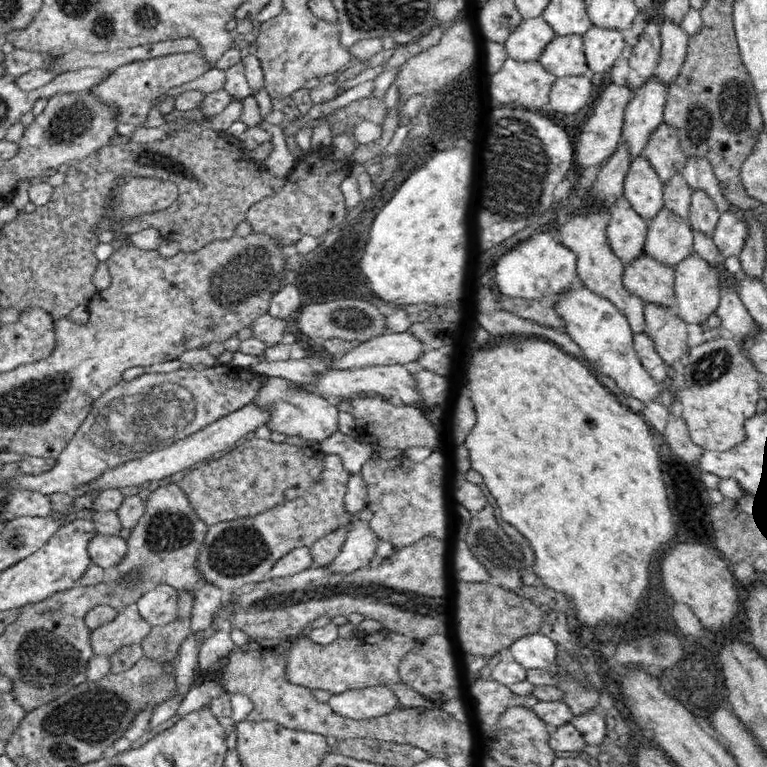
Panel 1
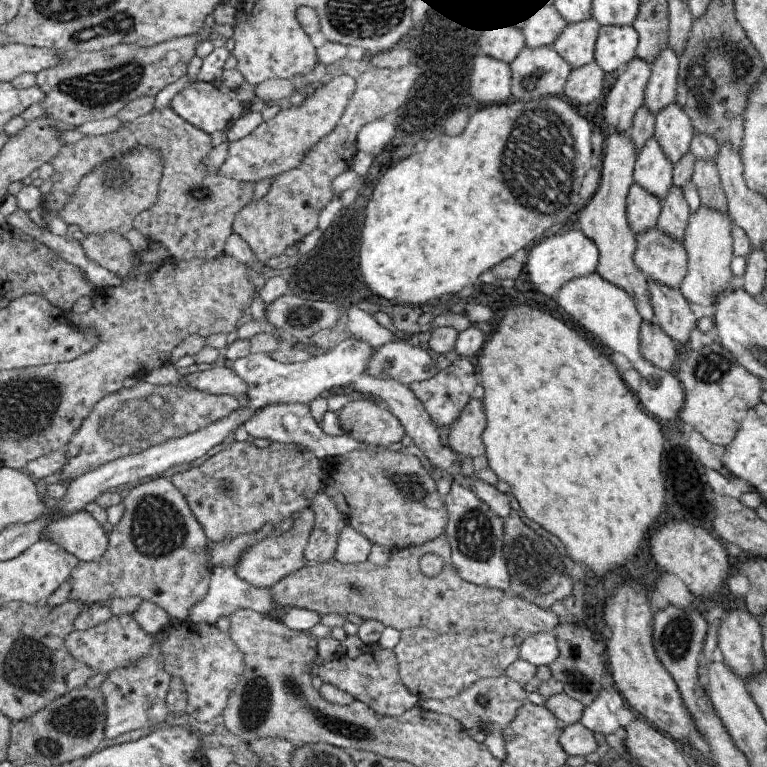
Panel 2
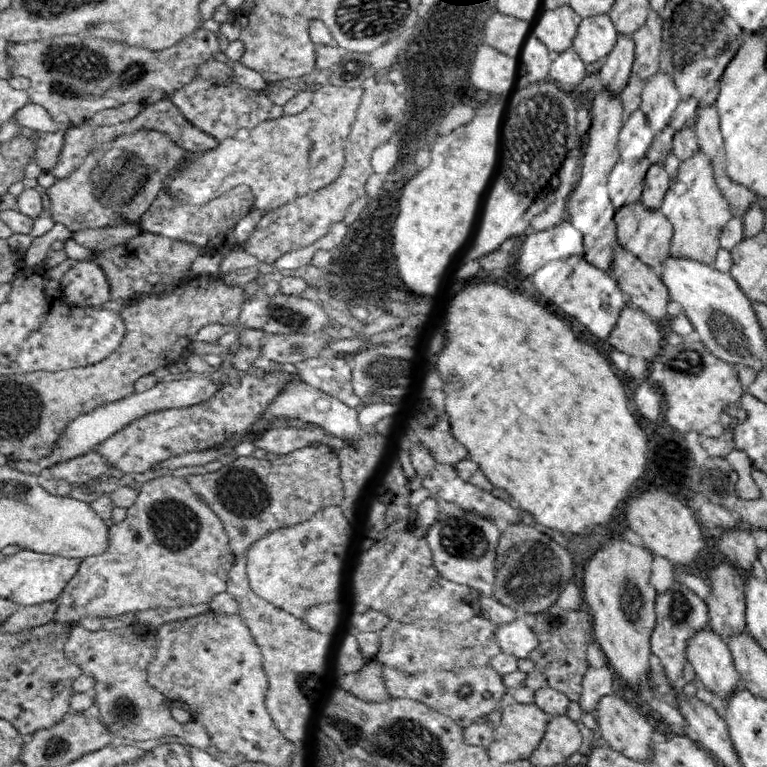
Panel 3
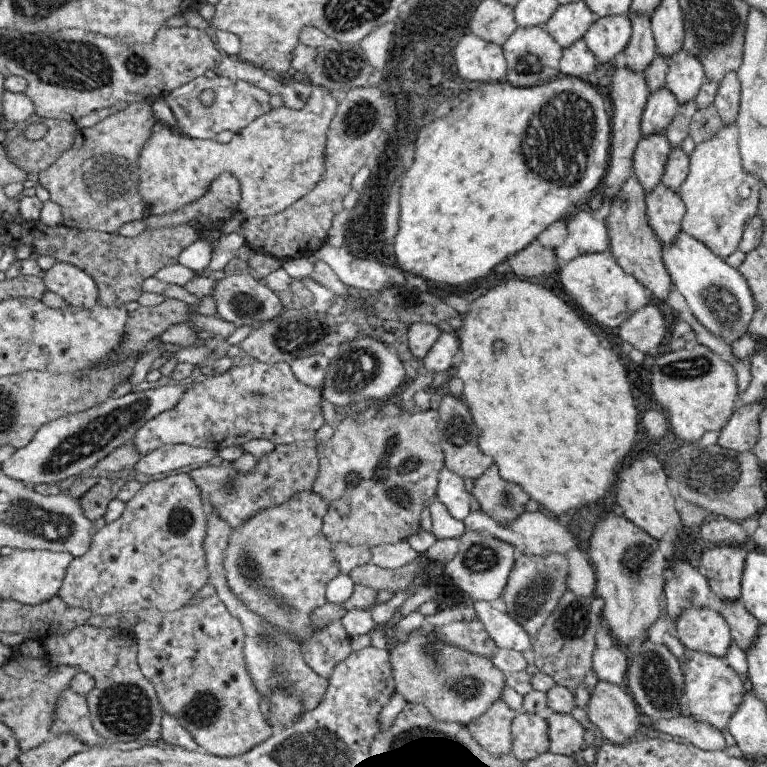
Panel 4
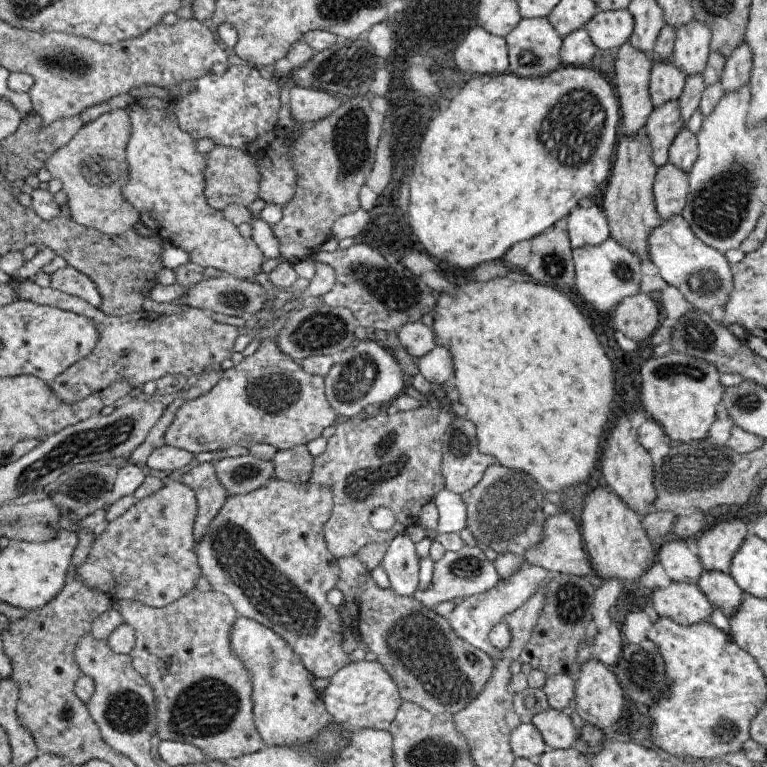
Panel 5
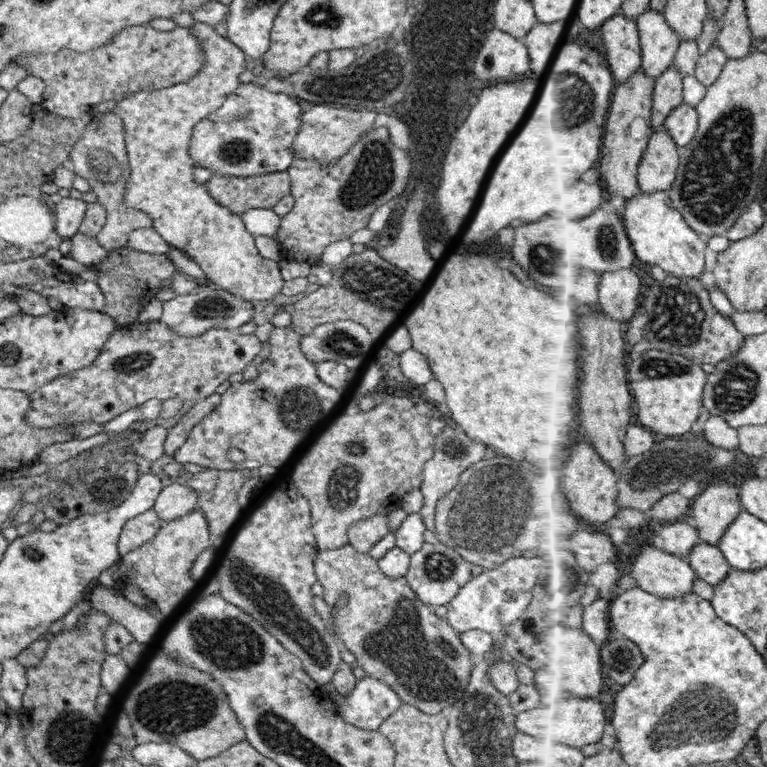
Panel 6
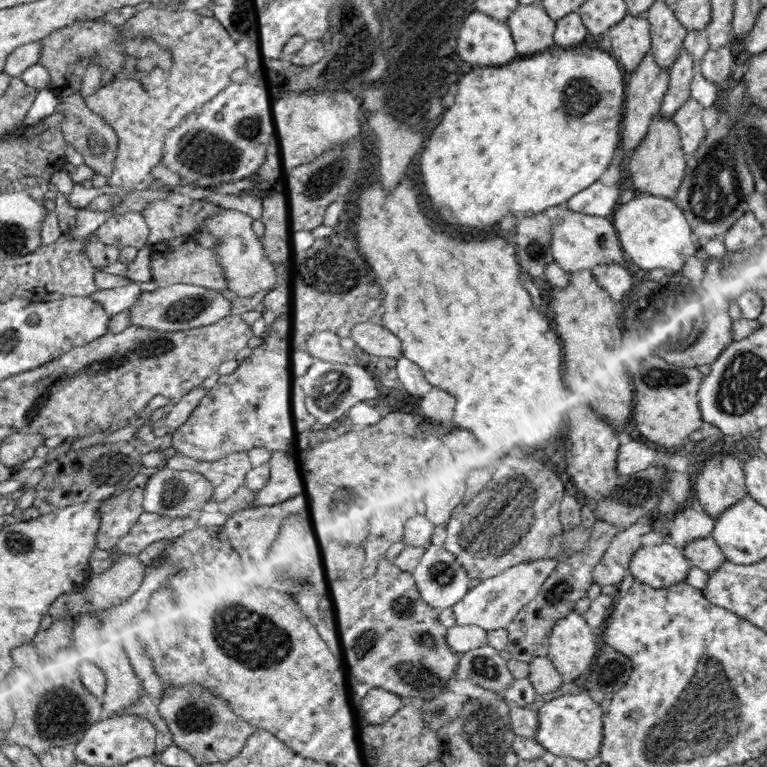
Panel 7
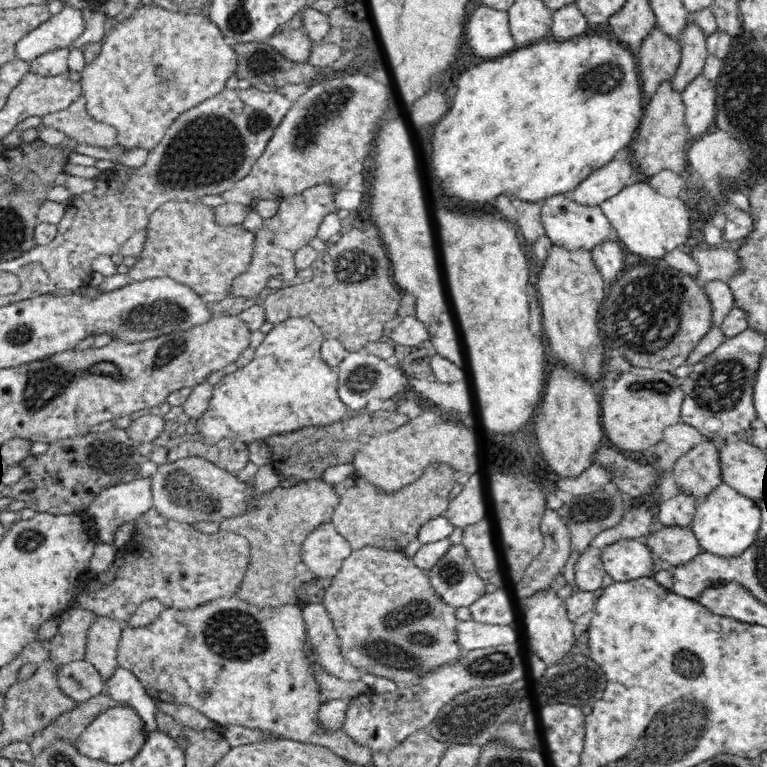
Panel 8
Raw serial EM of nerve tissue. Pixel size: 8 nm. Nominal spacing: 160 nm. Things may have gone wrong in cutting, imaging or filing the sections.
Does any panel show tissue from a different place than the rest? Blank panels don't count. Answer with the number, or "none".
none

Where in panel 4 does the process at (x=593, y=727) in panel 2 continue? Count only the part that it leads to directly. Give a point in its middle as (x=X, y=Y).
(x=609, y=664)

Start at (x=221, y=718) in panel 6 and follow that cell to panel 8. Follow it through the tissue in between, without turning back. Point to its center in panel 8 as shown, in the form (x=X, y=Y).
(x=205, y=750)

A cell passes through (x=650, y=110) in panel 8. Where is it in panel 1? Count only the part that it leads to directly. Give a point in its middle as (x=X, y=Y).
(x=652, y=281)

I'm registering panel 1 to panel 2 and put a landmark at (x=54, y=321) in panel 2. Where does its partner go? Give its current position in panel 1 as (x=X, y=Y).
(x=57, y=321)

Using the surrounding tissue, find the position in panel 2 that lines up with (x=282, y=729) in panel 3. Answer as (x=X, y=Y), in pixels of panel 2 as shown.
(x=260, y=723)

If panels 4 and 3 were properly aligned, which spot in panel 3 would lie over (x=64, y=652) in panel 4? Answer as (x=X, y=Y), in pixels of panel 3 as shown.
(x=72, y=654)

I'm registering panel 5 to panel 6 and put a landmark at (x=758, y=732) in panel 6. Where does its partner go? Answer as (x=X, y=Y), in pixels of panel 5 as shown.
(x=762, y=739)

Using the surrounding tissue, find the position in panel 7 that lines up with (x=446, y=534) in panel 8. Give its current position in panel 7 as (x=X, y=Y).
(x=424, y=537)

